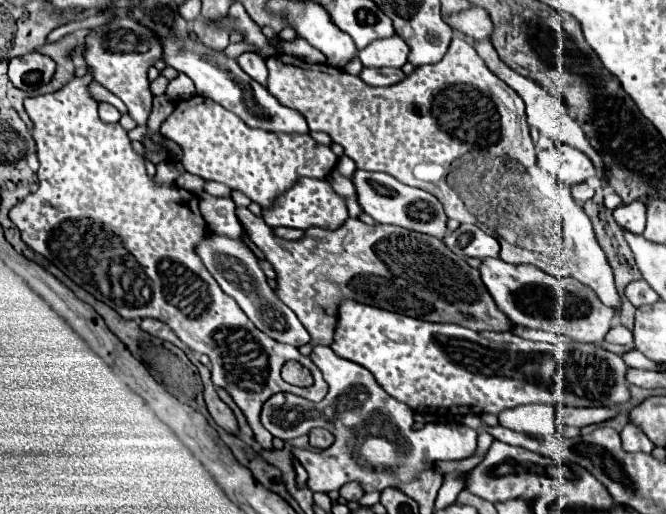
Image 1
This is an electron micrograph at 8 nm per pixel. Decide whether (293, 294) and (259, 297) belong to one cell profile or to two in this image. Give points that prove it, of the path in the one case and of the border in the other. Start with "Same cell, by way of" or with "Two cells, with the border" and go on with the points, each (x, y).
Two cells, with the border (273, 290), (273, 294), (296, 314), (300, 323), (304, 325), (305, 330), (310, 334), (309, 343), (301, 348)

